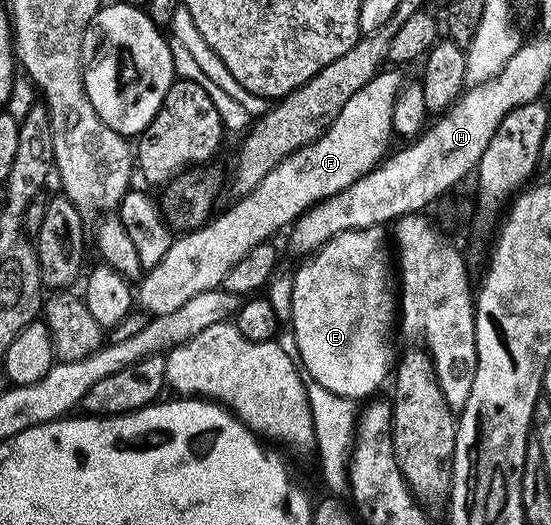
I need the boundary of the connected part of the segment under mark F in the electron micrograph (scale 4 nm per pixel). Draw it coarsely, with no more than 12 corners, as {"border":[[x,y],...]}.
{"border":[[379,71],[312,144],[141,274],[168,315],[252,247],[387,156],[397,75]]}

